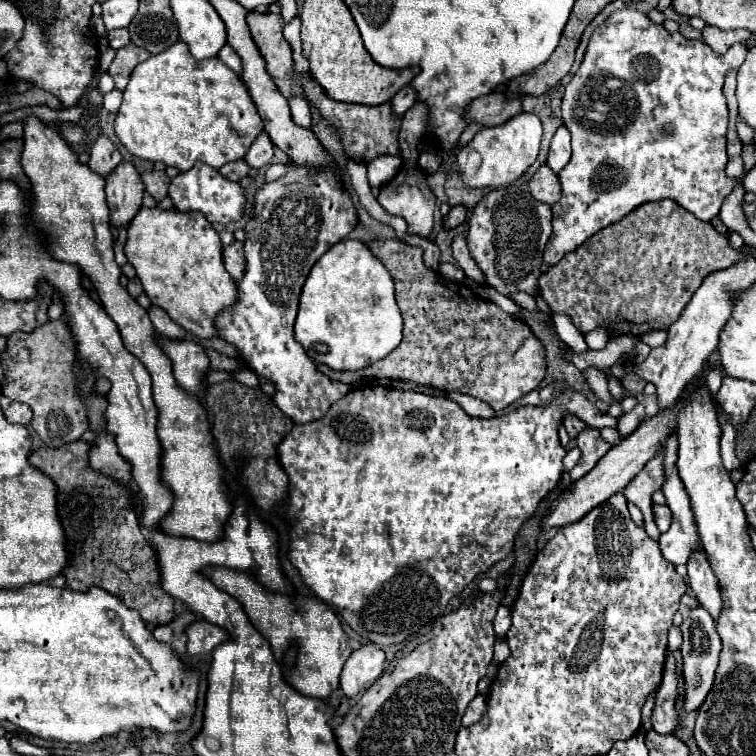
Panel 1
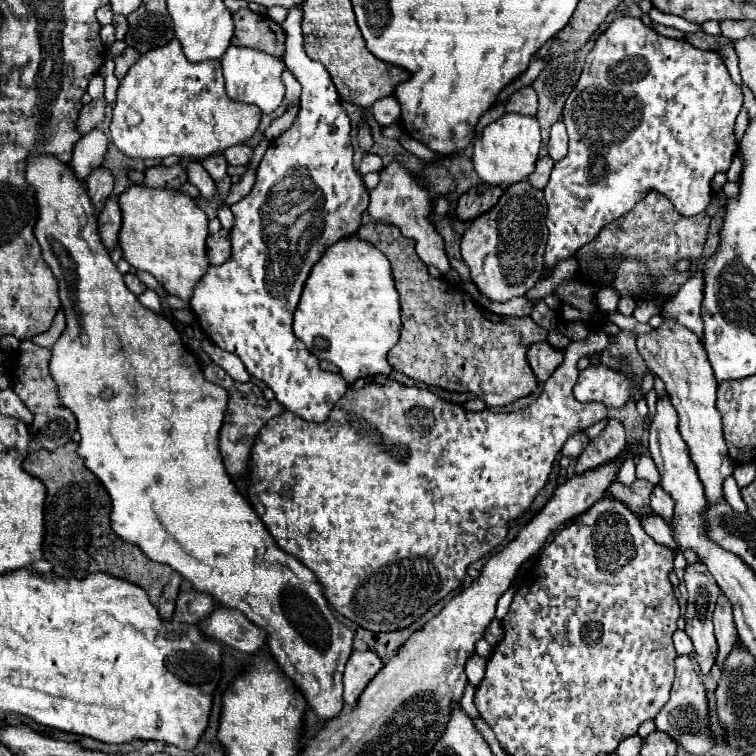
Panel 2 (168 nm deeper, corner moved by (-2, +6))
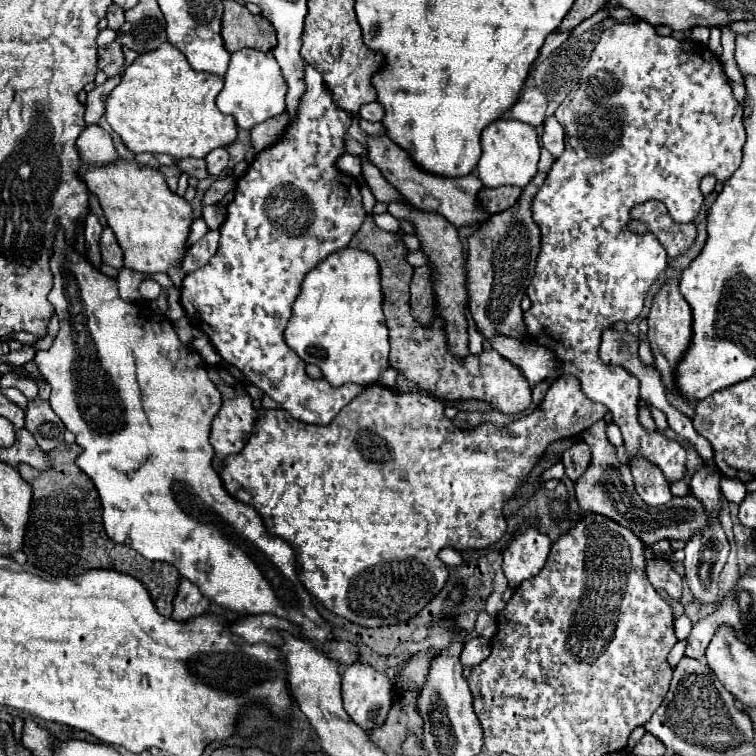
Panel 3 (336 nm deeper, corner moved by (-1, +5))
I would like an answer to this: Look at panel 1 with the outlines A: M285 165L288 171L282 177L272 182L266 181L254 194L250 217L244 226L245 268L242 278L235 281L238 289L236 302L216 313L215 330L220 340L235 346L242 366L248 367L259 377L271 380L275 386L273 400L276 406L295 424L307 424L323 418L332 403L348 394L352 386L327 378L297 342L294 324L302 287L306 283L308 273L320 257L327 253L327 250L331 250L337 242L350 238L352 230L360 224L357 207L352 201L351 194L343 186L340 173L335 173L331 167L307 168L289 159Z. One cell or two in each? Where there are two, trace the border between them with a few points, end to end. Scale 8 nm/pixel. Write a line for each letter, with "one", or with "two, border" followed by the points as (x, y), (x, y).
A: one

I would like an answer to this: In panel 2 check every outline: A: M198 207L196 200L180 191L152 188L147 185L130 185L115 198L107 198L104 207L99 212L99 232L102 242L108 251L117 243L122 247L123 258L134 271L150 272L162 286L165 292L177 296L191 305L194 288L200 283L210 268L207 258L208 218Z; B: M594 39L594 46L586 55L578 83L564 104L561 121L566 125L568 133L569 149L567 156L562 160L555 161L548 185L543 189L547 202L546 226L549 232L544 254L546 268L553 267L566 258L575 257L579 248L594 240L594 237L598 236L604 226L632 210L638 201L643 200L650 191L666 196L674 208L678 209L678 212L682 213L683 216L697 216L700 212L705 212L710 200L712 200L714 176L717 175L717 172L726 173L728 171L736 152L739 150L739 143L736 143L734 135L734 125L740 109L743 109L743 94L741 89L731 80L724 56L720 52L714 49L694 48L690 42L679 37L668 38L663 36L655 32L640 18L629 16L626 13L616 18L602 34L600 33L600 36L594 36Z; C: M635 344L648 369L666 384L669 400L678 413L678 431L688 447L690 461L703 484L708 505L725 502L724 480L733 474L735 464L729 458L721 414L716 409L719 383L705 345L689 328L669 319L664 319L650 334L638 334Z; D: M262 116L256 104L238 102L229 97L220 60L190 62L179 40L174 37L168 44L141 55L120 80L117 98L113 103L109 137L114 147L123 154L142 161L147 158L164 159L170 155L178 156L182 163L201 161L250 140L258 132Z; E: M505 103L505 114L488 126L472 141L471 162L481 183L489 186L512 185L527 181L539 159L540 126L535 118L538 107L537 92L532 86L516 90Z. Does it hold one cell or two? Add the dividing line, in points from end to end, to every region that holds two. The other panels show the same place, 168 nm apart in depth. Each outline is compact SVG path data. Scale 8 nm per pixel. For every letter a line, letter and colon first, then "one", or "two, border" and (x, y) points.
A: two, border (119, 196), (118, 202), (121, 211), (121, 227), (118, 232), (119, 242)
B: one
C: one
D: one
E: two, border (505, 113), (516, 112), (534, 116)

